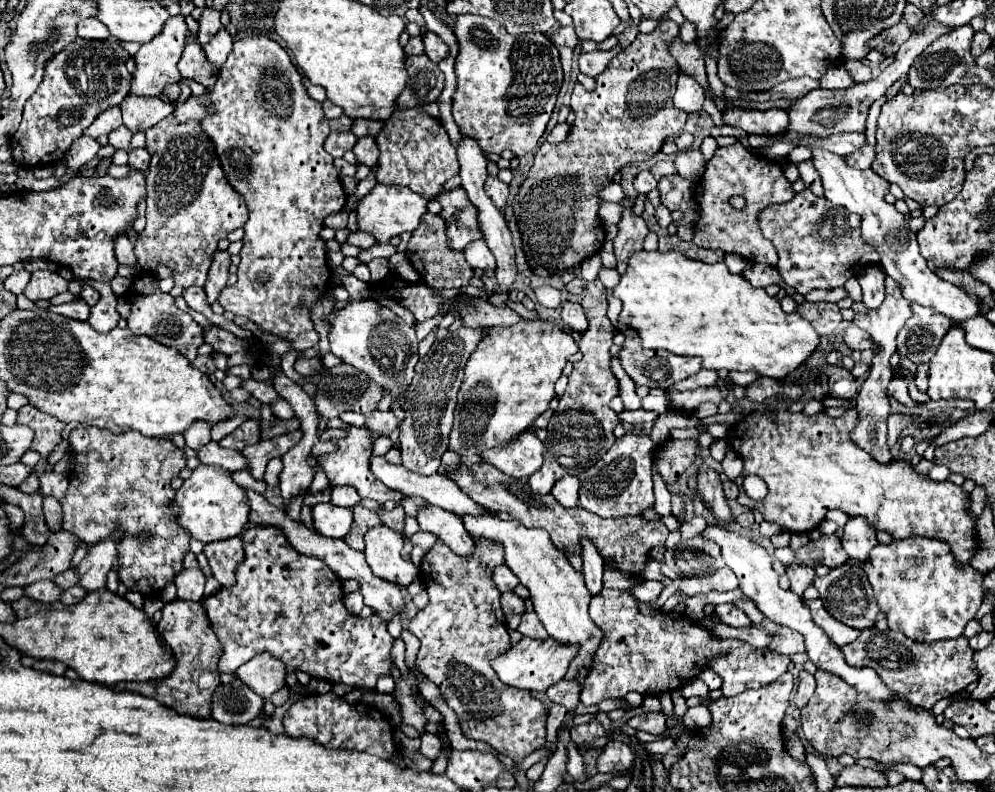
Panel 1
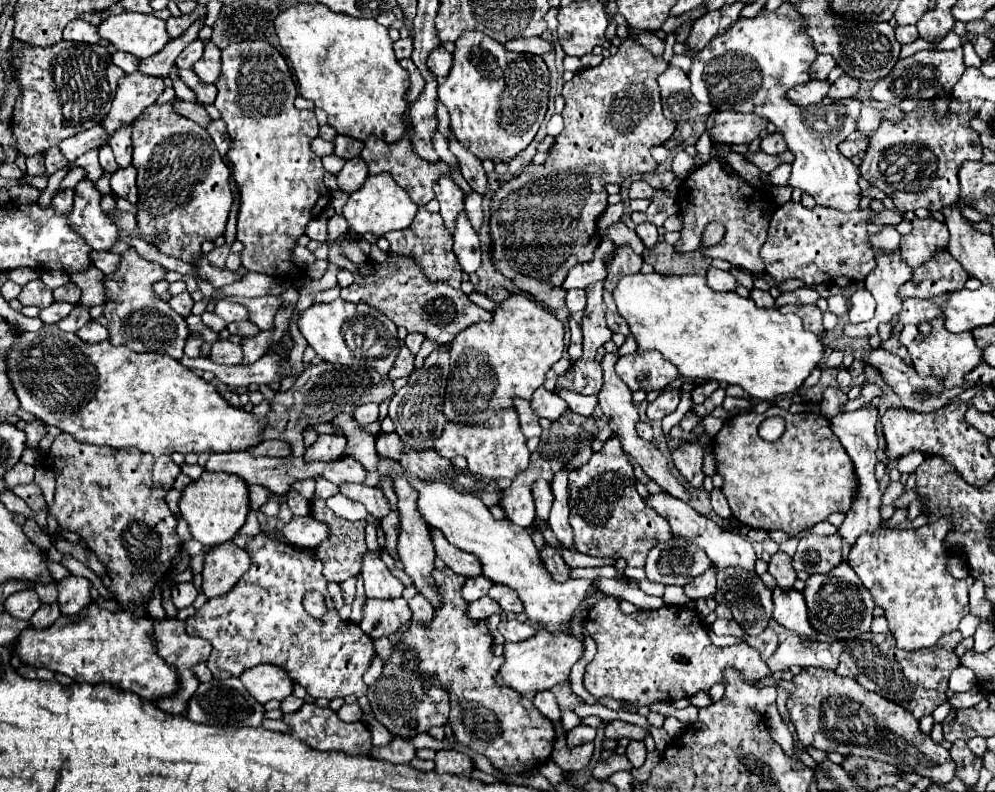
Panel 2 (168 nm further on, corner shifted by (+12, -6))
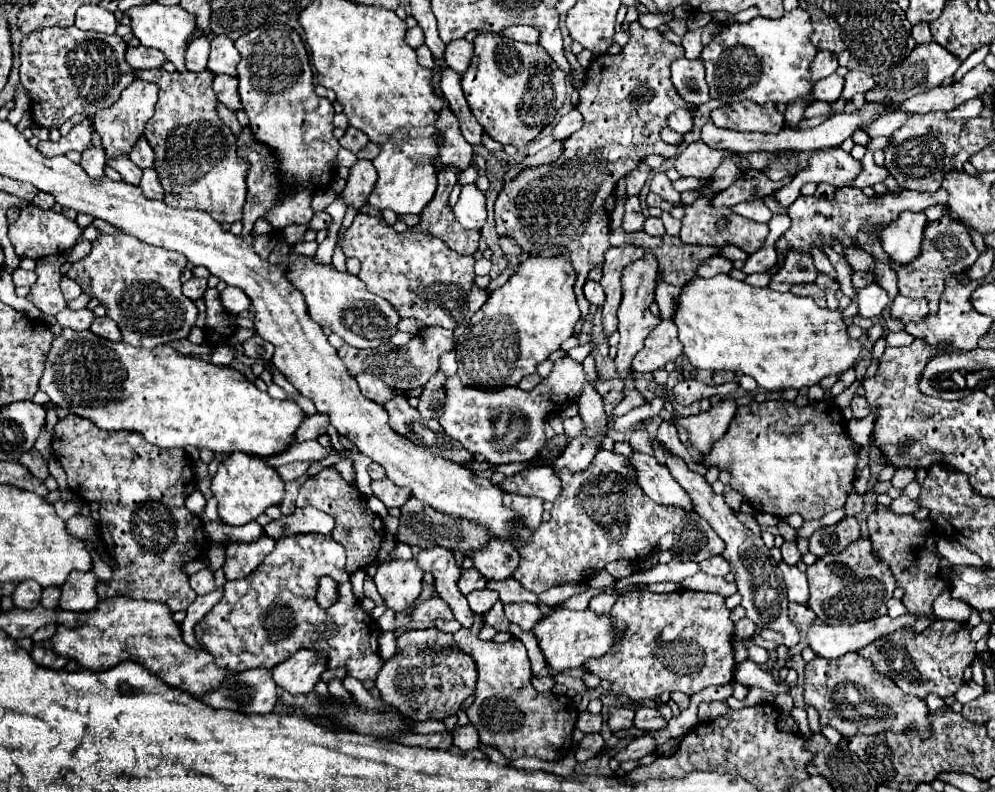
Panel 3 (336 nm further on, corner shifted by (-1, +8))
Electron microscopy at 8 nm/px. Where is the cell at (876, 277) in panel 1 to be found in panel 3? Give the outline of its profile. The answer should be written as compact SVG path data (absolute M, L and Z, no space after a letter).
M870 283L858 289L858 313L862 317L868 317L868 319L878 317L886 307L886 303L888 303L888 295L878 283Z

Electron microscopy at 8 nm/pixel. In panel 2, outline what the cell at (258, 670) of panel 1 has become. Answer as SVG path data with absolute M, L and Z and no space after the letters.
M257 665L243 671L239 677L245 689L261 703L269 699L285 699L293 691L293 679L287 675L285 669L277 665Z

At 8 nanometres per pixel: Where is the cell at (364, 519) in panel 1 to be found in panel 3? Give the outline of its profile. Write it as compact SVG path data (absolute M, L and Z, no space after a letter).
M326 465L318 475L308 477L306 483L300 487L296 507L312 505L312 507L316 507L316 509L334 517L336 525L334 525L332 537L334 537L334 541L344 545L344 549L346 549L346 571L354 573L358 569L366 569L372 563L376 563L378 551L380 551L380 545L382 545L386 533L384 533L382 519L368 509L362 493L356 487L348 487L348 485L338 489L338 482L345 484L346 481L332 465Z

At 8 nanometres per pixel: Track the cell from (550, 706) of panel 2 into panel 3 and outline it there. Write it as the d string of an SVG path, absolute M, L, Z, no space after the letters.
M536 675L536 677L532 677L532 685L536 691L548 693L554 687L554 679L550 675Z

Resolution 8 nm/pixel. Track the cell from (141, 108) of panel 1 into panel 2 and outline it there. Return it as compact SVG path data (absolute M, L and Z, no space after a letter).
M131 125L115 131L115 135L111 135L111 139L109 139L109 145L115 153L117 165L127 167L131 163L131 153L133 153L133 149L131 149Z

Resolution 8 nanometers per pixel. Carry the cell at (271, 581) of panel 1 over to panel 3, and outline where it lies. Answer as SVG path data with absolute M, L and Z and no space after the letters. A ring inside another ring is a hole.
M310 533L310 535L280 537L276 541L276 549L260 563L256 573L250 573L248 577L238 581L224 583L222 601L194 627L196 641L208 653L212 653L212 657L216 659L216 665L224 669L234 669L234 671L260 669L260 667L272 669L300 649L314 649L328 655L328 667L348 667L348 675L360 681L376 679L376 673L382 667L382 661L378 655L380 627L354 597L350 575L344 571L344 563L346 563L344 547L332 541L330 535ZM324 575L332 577L338 585L338 599L328 609L322 609L316 603L318 581Z

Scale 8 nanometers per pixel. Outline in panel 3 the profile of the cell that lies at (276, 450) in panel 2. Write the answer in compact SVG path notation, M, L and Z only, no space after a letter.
M314 413L314 415L310 415L310 417L304 421L304 425L298 427L296 437L298 437L298 441L318 439L320 435L326 435L326 433L328 433L328 431L326 431L328 425L330 425L328 417L324 417L322 413Z

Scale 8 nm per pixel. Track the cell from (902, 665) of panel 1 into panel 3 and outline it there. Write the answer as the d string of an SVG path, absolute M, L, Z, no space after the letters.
M936 619L924 633L896 631L882 637L858 651L864 659L870 659L878 673L890 677L904 693L924 699L928 693L936 693L942 699L954 695L964 683L962 673L978 657L976 643L970 639L970 627L966 623Z

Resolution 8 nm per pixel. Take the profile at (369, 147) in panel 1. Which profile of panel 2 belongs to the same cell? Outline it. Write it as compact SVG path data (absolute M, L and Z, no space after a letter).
M355 157L355 159L349 159L345 163L345 167L337 173L337 183L339 183L339 187L343 191L353 193L353 191L357 191L365 183L367 177L369 177L367 165L363 163L361 157Z

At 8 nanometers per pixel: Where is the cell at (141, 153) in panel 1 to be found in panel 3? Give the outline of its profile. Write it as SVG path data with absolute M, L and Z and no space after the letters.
M144 169L140 189L150 199L164 199L164 189L162 189L162 185L158 181L158 173L154 169Z

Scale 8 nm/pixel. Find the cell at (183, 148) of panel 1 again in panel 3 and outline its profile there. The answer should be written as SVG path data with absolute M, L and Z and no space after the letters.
M138 69L134 71L136 79L156 83L160 87L158 91L158 103L156 113L146 125L146 139L150 147L156 153L156 171L160 177L160 183L166 191L164 203L170 207L184 207L184 209L200 209L210 213L218 223L234 223L240 221L240 213L246 201L246 173L248 173L248 161L240 159L236 153L236 137L232 131L224 125L224 121L218 117L216 105L218 99L212 91L214 73L212 71L200 71L200 73L166 73L164 69Z

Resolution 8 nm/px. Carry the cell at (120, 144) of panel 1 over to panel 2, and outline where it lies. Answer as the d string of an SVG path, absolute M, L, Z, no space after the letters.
M107 145L107 147L99 147L99 163L105 171L115 171L117 169L117 163L115 163L115 155L113 155L113 149Z

